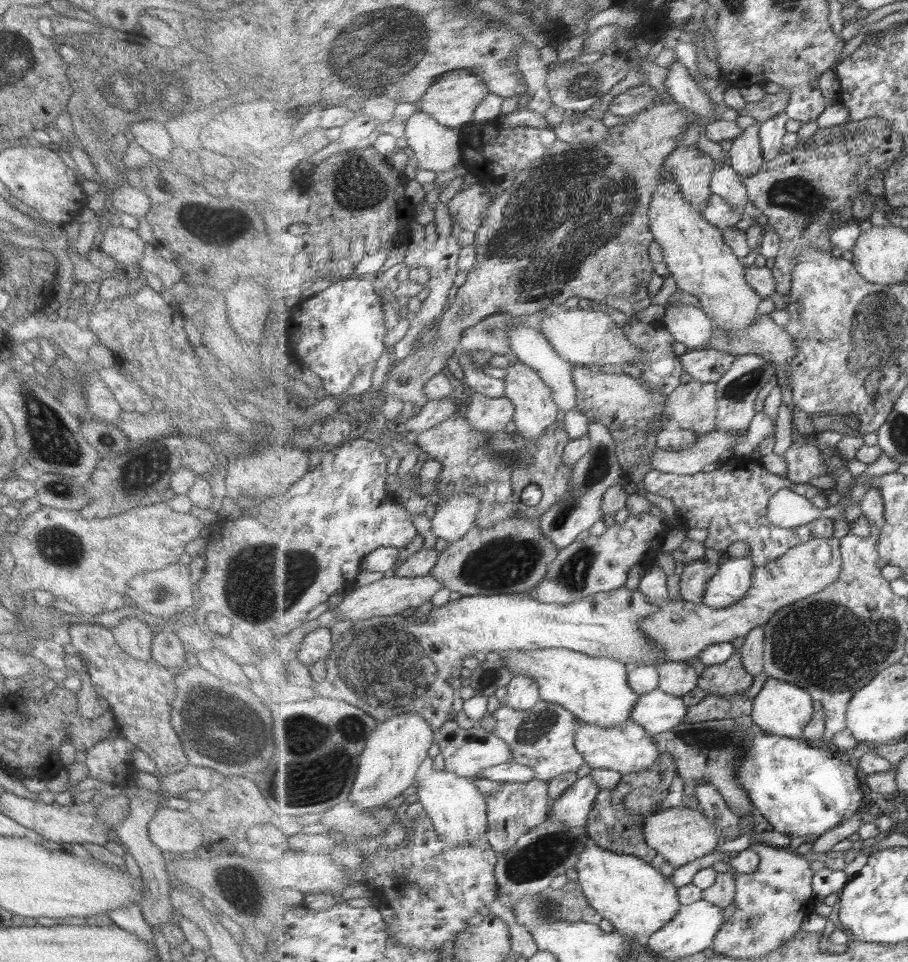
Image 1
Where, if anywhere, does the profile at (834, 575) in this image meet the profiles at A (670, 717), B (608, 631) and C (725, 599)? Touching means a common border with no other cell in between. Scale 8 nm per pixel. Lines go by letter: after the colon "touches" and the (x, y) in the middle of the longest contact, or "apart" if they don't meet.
A: apart
B: touches (647, 635)
C: touches (733, 603)

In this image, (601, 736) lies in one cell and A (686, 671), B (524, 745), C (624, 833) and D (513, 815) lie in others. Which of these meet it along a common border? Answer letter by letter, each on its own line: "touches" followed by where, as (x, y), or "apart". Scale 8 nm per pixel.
A: apart
B: touches (575, 741)
C: touches (639, 771)
D: apart

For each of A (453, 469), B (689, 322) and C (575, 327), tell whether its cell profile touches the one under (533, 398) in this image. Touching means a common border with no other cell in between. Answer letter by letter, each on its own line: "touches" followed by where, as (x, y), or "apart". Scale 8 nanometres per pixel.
A: touches (536, 437)
B: apart
C: apart

